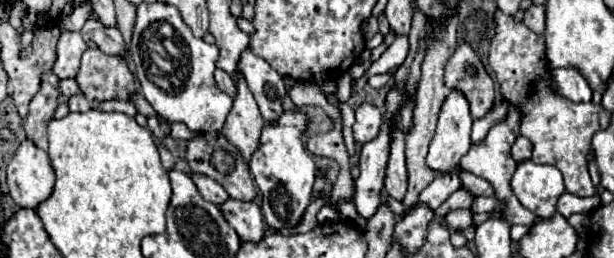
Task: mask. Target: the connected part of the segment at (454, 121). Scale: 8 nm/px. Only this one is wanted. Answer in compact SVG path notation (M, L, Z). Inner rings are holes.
M450 92L442 104L438 126L430 142L426 164L436 172L452 172L460 166L460 158L470 150L472 116L466 98L460 92Z

